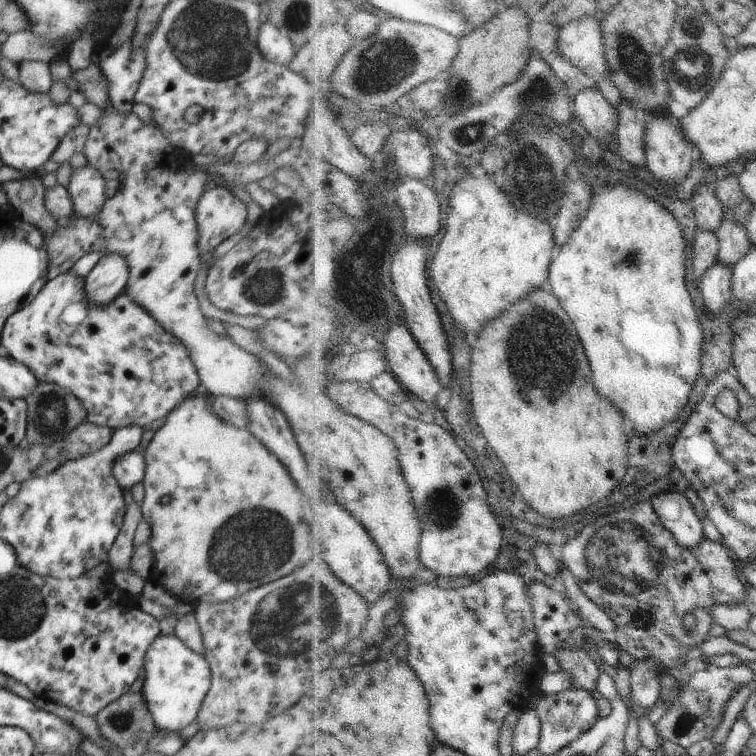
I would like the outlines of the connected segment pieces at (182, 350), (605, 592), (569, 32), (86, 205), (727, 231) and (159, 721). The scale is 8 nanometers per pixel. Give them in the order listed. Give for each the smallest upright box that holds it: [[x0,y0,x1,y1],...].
[[1,270,200,431],[562,500,750,669],[560,17,624,108],[67,164,107,218],[719,216,753,266],[138,632,211,733]]

